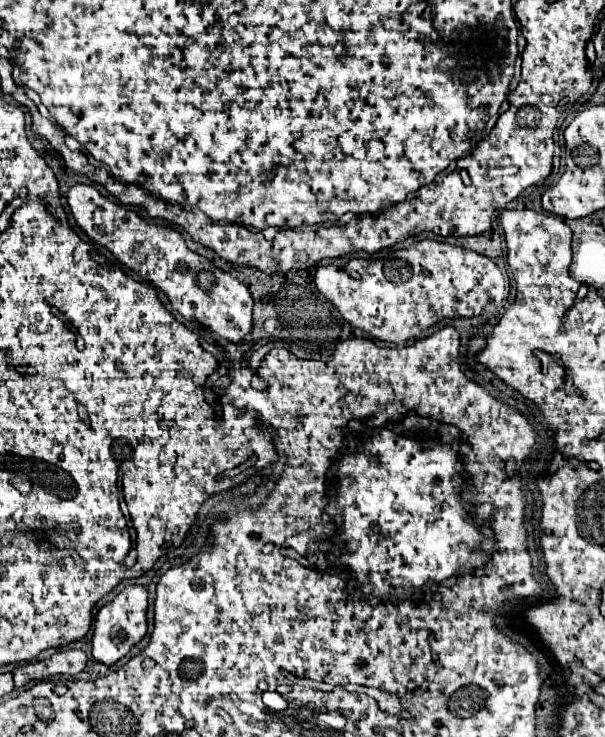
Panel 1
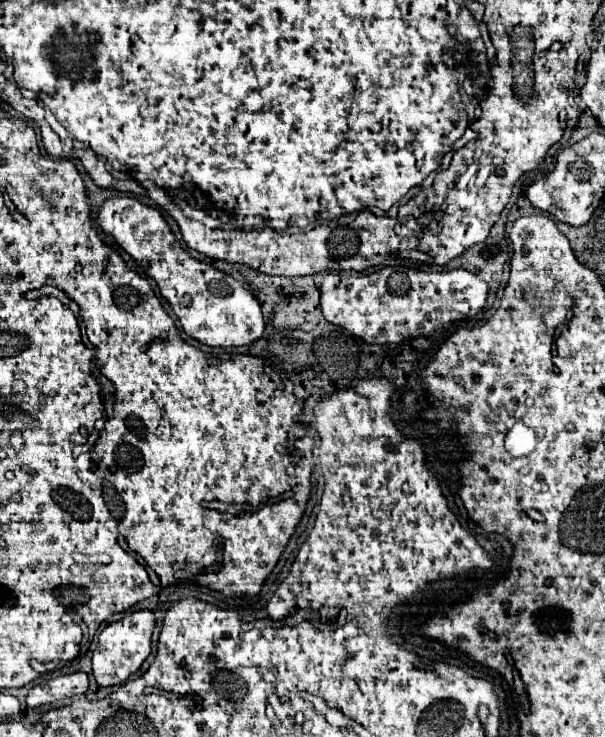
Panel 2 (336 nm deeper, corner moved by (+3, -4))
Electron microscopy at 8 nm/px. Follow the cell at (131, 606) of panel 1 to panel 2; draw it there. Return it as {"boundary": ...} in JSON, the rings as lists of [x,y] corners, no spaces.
{"boundary":[[[137,610],[121,620],[107,624],[103,632],[99,634],[97,648],[93,652],[93,676],[99,686],[119,686],[123,684],[133,672],[139,670],[139,666],[145,662],[145,658],[151,652],[151,634],[155,626],[155,616],[151,610]]]}

